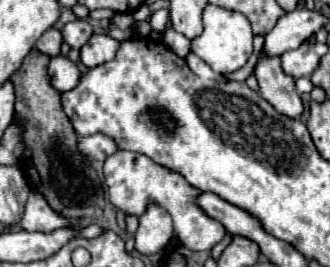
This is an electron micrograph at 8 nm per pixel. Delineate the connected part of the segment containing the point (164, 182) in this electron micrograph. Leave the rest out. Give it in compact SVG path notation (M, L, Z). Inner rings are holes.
M118 150L110 158L106 158L104 176L106 176L106 184L110 188L110 202L118 210L140 216L144 212L146 204L150 204L150 202L156 202L158 206L166 208L168 214L172 216L176 236L188 250L212 250L226 236L226 228L222 226L222 222L214 222L214 218L210 218L198 206L198 194L202 194L202 192L198 188L190 186L186 182L186 178L182 178L182 174L178 174L176 170L158 166L154 160L150 160L142 154Z

